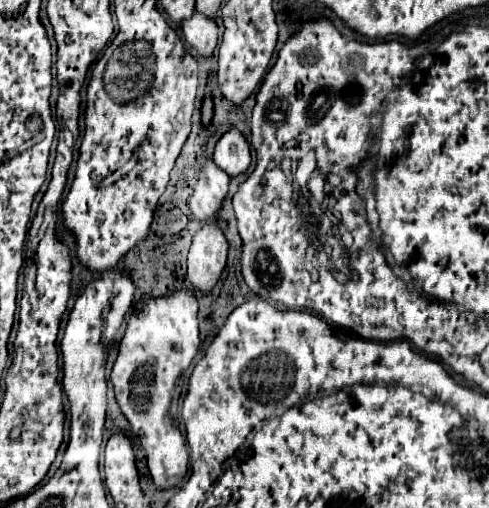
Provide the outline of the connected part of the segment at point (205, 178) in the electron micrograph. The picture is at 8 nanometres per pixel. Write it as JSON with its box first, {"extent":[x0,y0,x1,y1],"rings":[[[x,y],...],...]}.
{"extent":[189,160,229,222],"rings":[[[207,160],[199,172],[199,178],[193,186],[193,194],[189,200],[193,216],[199,218],[201,222],[215,218],[227,194],[227,186],[229,186],[229,176],[213,160]]]}

